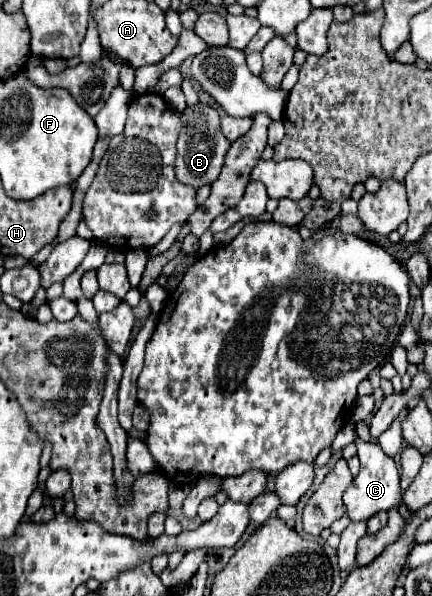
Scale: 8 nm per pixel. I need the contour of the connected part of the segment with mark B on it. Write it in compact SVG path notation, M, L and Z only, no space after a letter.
M199 101L195 107L187 107L181 113L181 133L177 141L177 161L175 161L177 179L195 189L215 183L221 173L223 159L229 145L231 143L221 133L221 115L215 105Z

